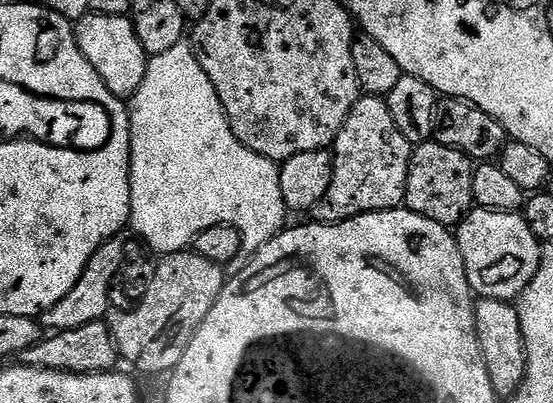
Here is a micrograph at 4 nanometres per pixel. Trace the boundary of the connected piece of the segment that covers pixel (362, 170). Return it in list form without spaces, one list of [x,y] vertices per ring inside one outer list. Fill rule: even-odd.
[[[362,95],[354,103],[342,131],[330,147],[332,178],[330,191],[318,199],[310,213],[319,224],[333,225],[367,213],[381,213],[404,205],[408,172],[412,162],[412,144],[398,131],[394,115],[390,115],[387,100]]]

